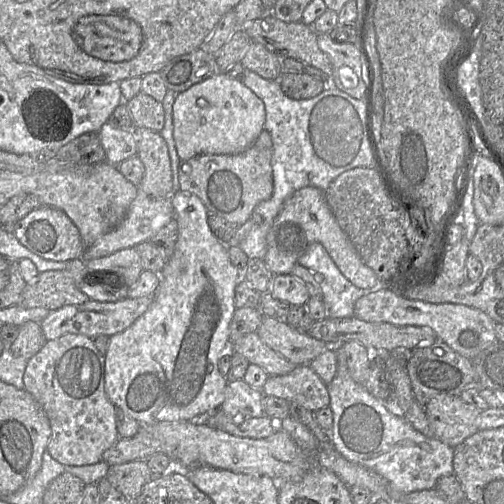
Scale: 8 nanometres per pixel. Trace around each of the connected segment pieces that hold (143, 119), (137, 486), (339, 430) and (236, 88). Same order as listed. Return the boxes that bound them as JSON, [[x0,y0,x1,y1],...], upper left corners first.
[[126,92,165,132],[106,460,152,503],[327,346,454,493],[173,71,264,160]]

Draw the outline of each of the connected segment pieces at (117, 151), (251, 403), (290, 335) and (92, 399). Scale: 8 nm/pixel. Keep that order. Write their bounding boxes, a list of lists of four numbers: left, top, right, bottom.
[[98,123,137,165],[219,379,265,423],[256,316,327,366],[23,334,120,466]]

